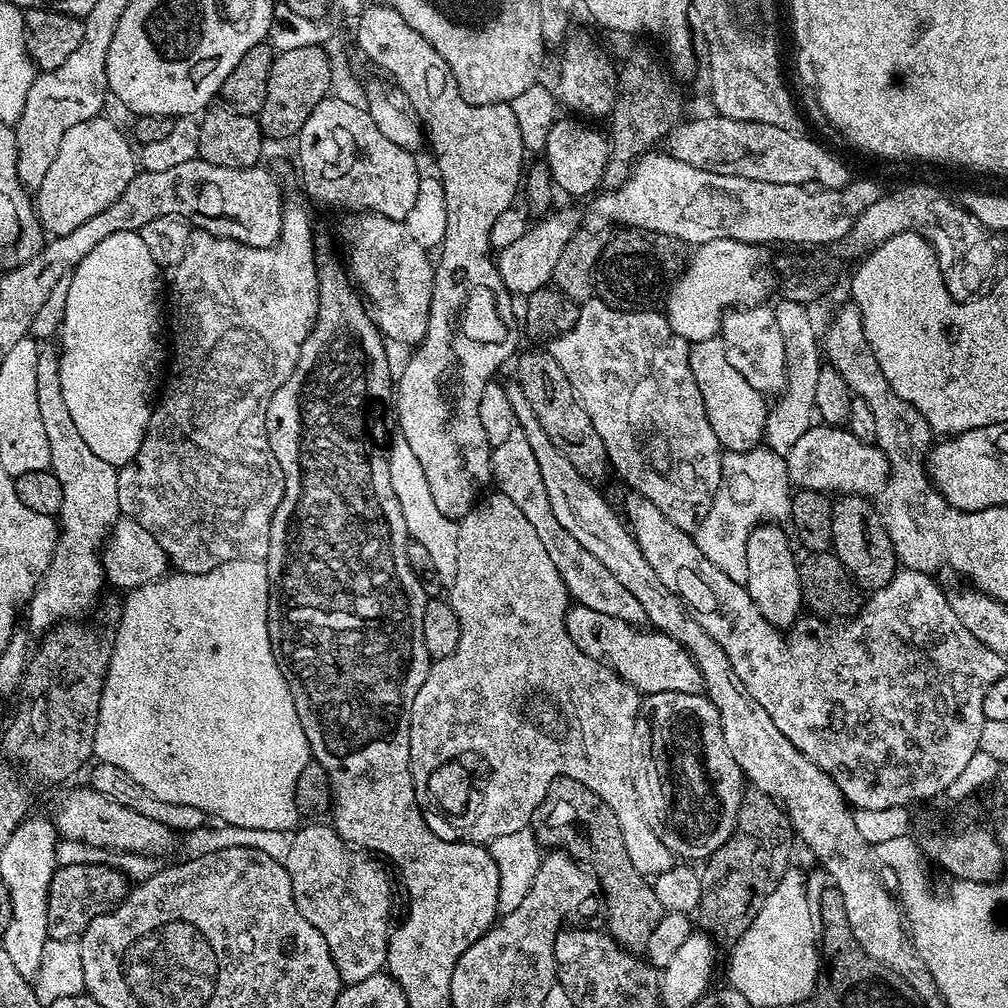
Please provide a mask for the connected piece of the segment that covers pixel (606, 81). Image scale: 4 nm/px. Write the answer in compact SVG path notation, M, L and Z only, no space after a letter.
M573 31L564 41L561 51L557 99L560 98L572 110L571 113L582 118L596 120L594 118L611 115L619 92L618 70L615 63L610 63L605 50L588 33Z

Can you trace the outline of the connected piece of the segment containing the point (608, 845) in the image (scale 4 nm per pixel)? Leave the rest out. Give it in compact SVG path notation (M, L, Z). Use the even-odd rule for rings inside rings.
M559 776L546 790L546 798L532 815L530 827L541 849L567 852L595 876L602 896L604 892L608 935L613 936L621 948L643 949L665 910L658 902L653 885L642 873L634 870L634 862L630 862L630 854L626 854L626 842L622 842L618 818L614 818L610 806L606 806L594 790L582 786L582 782Z

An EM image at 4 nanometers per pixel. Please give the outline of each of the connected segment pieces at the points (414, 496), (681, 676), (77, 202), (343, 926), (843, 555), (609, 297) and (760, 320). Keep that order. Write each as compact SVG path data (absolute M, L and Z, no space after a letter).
M393 435L387 453L390 466L390 486L394 486L394 494L398 494L398 506L402 506L402 518L406 518L406 530L409 537L422 542L423 548L430 553L432 572L440 575L444 582L451 581L458 562L459 523L446 518L446 514L438 511L430 490L425 488L418 479L414 450L410 450L410 442L406 442L404 436Z
M573 603L564 616L564 625L573 640L588 656L595 656L616 672L621 680L633 684L637 692L681 691L682 694L699 693L702 688L700 672L692 655L673 636L659 630L640 632L637 625L628 624L612 614L598 614L590 606Z
M101 114L86 122L78 122L78 126L66 130L62 146L58 146L58 158L54 158L50 170L46 170L42 186L35 189L36 218L49 237L70 234L70 230L94 218L94 214L102 214L106 206L118 202L122 190L126 190L126 186L130 186L136 177L137 153L125 129L123 132L114 121L106 117Z
M324 822L305 823L308 825L295 833L290 856L283 865L290 874L294 902L298 902L302 918L326 938L341 981L362 982L362 978L370 978L388 963L392 884L384 873L383 863L353 848L335 828L320 823Z
M837 495L832 501L832 547L838 559L865 593L876 592L890 582L898 571L896 551L882 526L876 505L867 496Z
M625 228L613 231L609 240L603 241L598 265L598 279L594 292L619 312L647 312L667 297L669 285L684 270L686 245L678 238L670 238L661 232L641 228Z
M767 303L751 306L736 306L725 315L720 323L718 338L724 343L726 359L732 363L734 370L754 386L764 397L772 398L772 395L783 393L788 383L788 367L786 366L786 346L782 342L782 330L778 330L778 318L775 311Z

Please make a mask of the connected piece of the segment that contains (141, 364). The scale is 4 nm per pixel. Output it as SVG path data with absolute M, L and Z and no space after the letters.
M123 232L122 234L110 234L110 238L102 238L102 242L98 242L98 246L94 246L94 250L90 250L90 254L86 254L86 258L82 258L82 262L78 262L78 266L72 269L68 280L64 321L61 322L58 333L62 394L66 398L66 407L70 409L70 418L74 418L74 426L78 426L78 434L82 434L86 446L90 446L90 450L94 450L94 454L98 454L98 458L102 458L102 462L110 462L118 470L132 461L134 454L138 454L138 450L142 446L148 423L152 417L154 397L157 395L158 381L162 376L162 365L166 360L165 349L164 352L160 349L160 304L156 301L160 296L160 275L162 275L162 269L159 264L154 262L154 258L146 247L146 242L142 242L139 232Z

